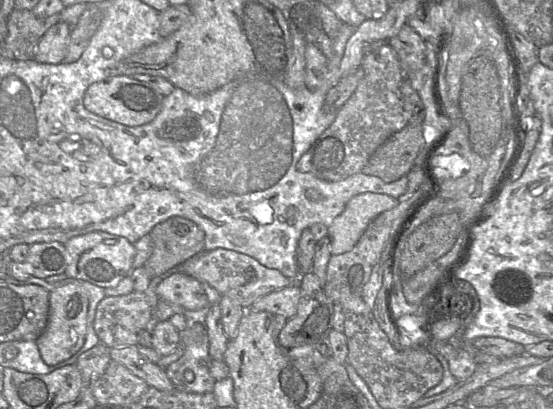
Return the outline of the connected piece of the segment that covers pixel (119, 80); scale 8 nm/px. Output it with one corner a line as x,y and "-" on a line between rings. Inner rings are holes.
115,75
94,82
83,95
84,107
103,118
126,126
139,126
152,121
162,108
164,96
149,82
137,80
132,76

